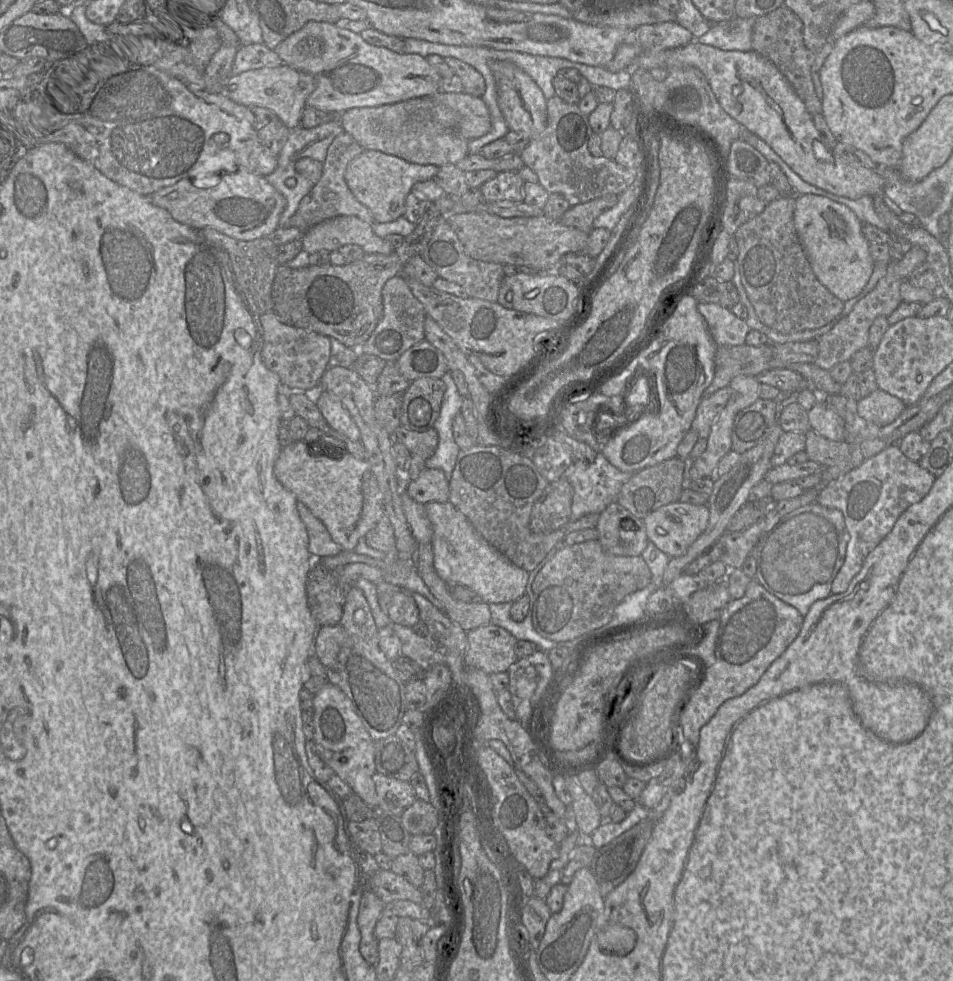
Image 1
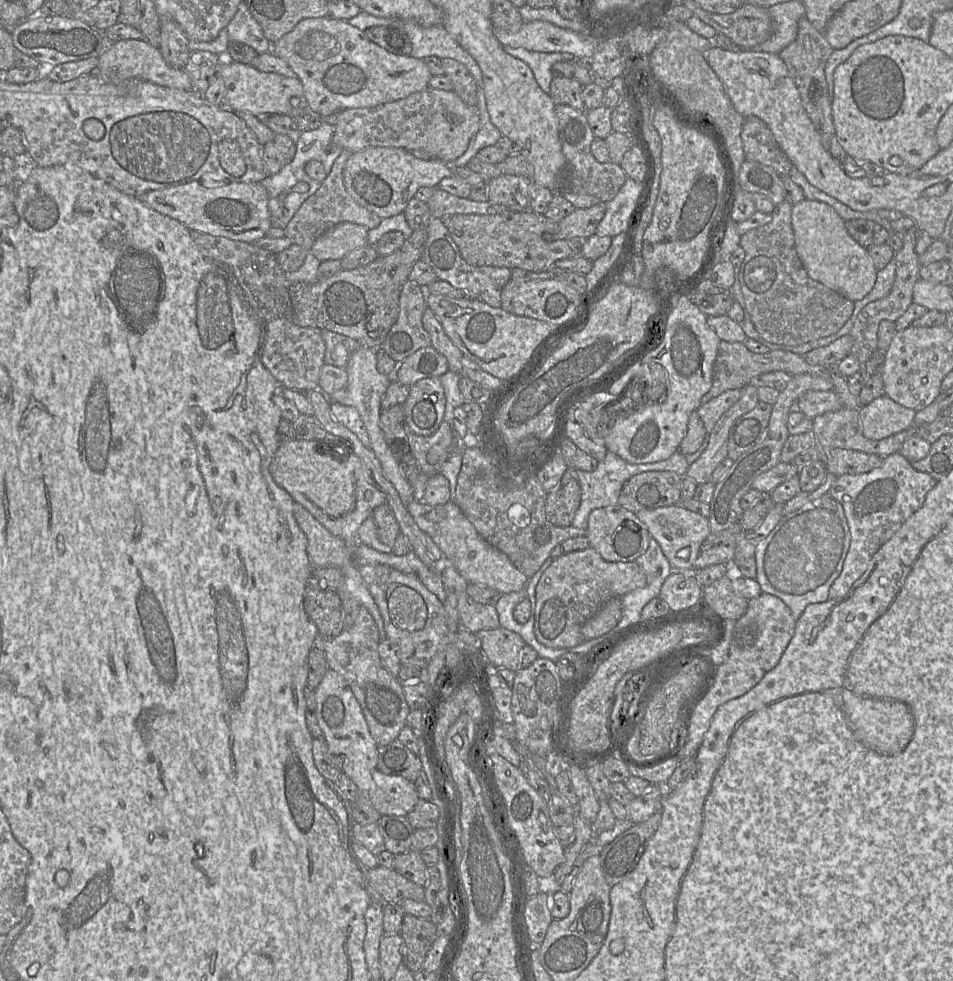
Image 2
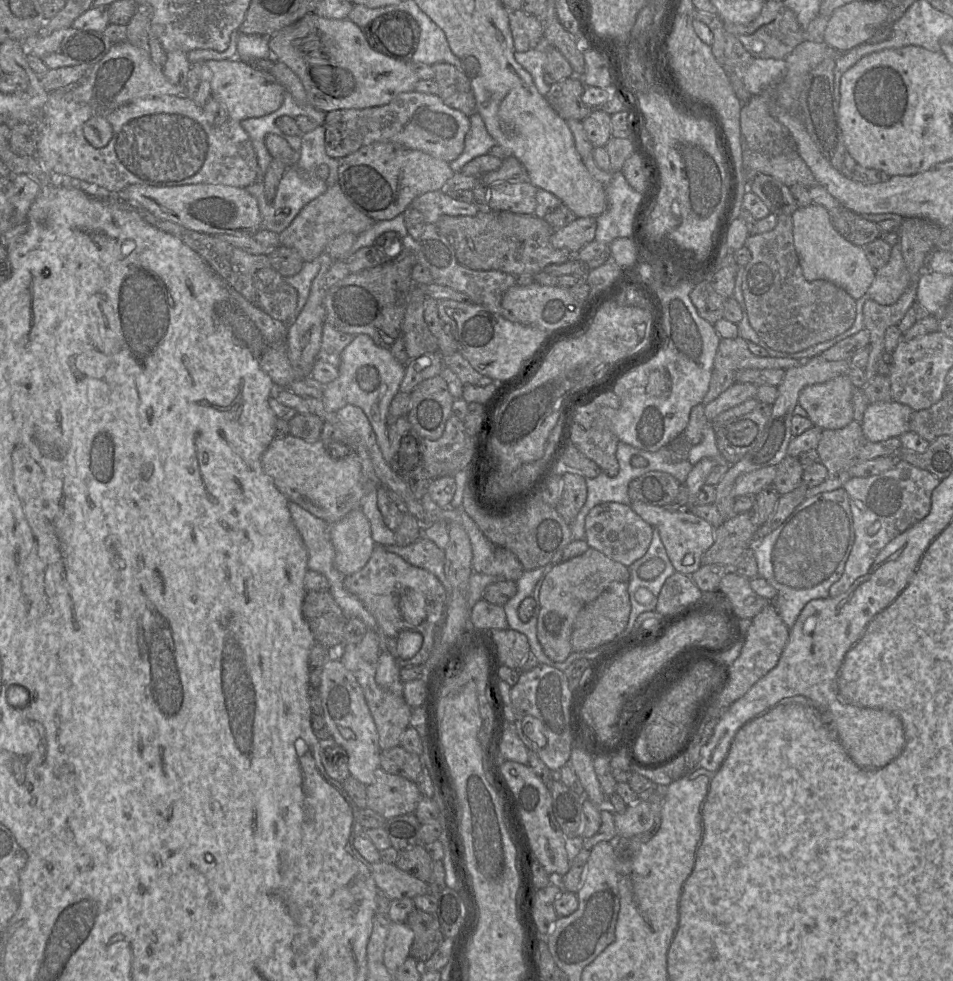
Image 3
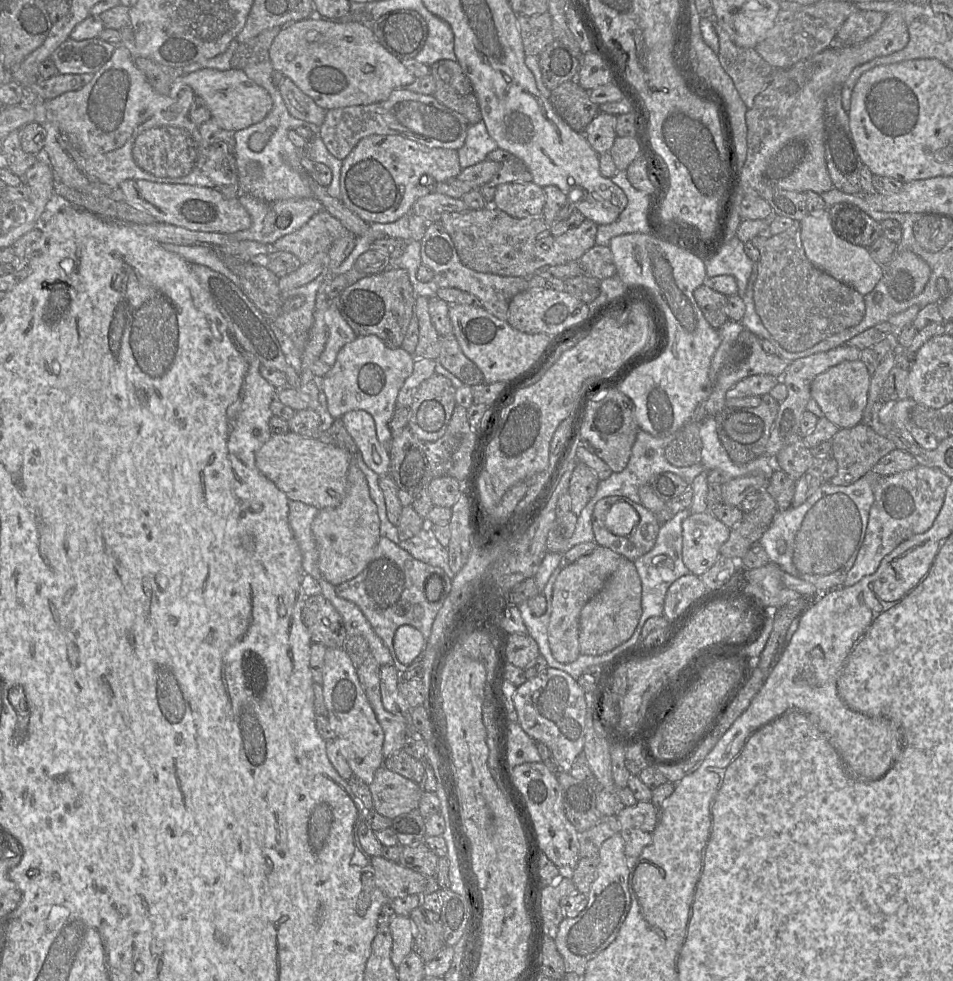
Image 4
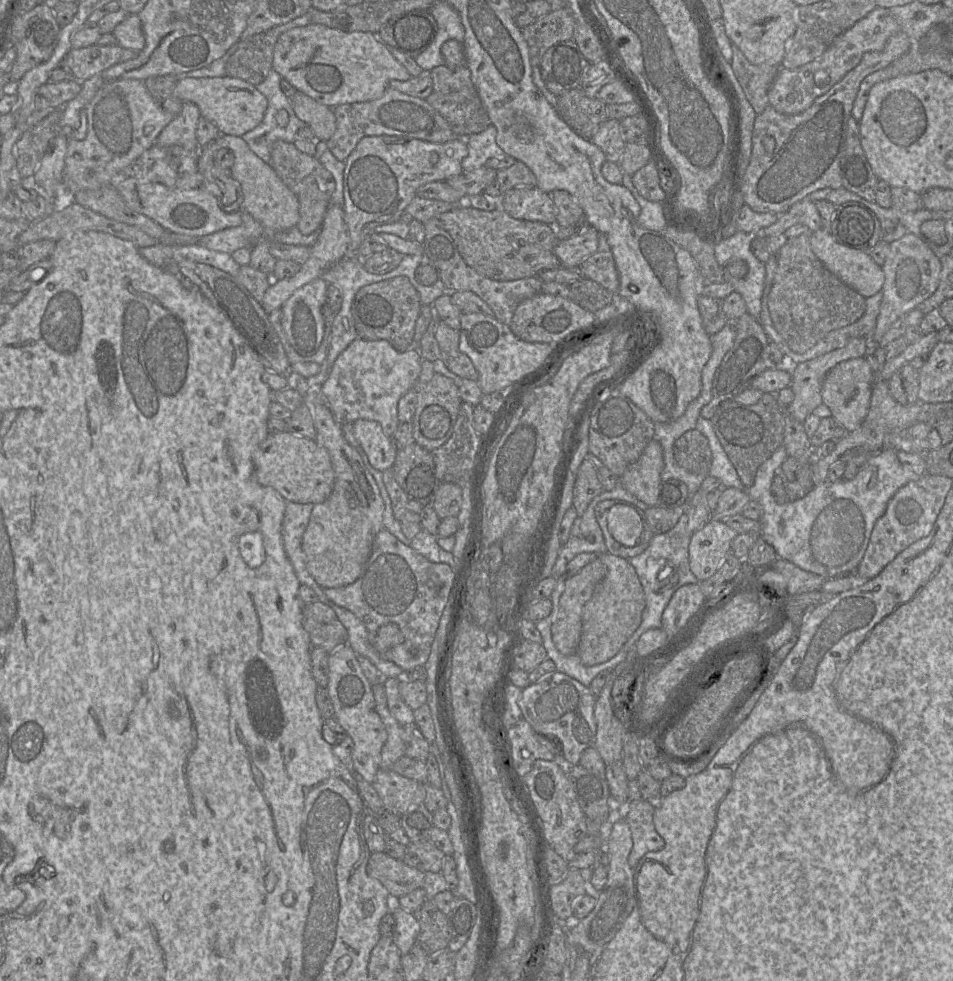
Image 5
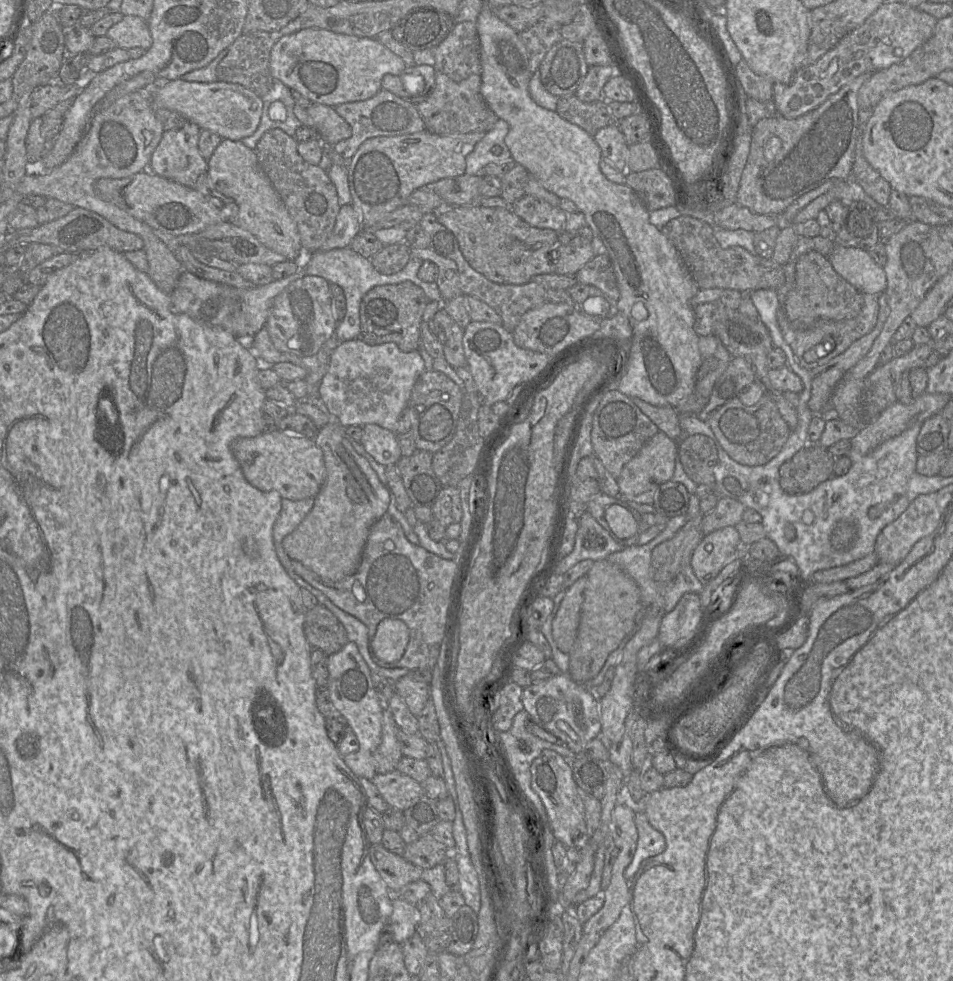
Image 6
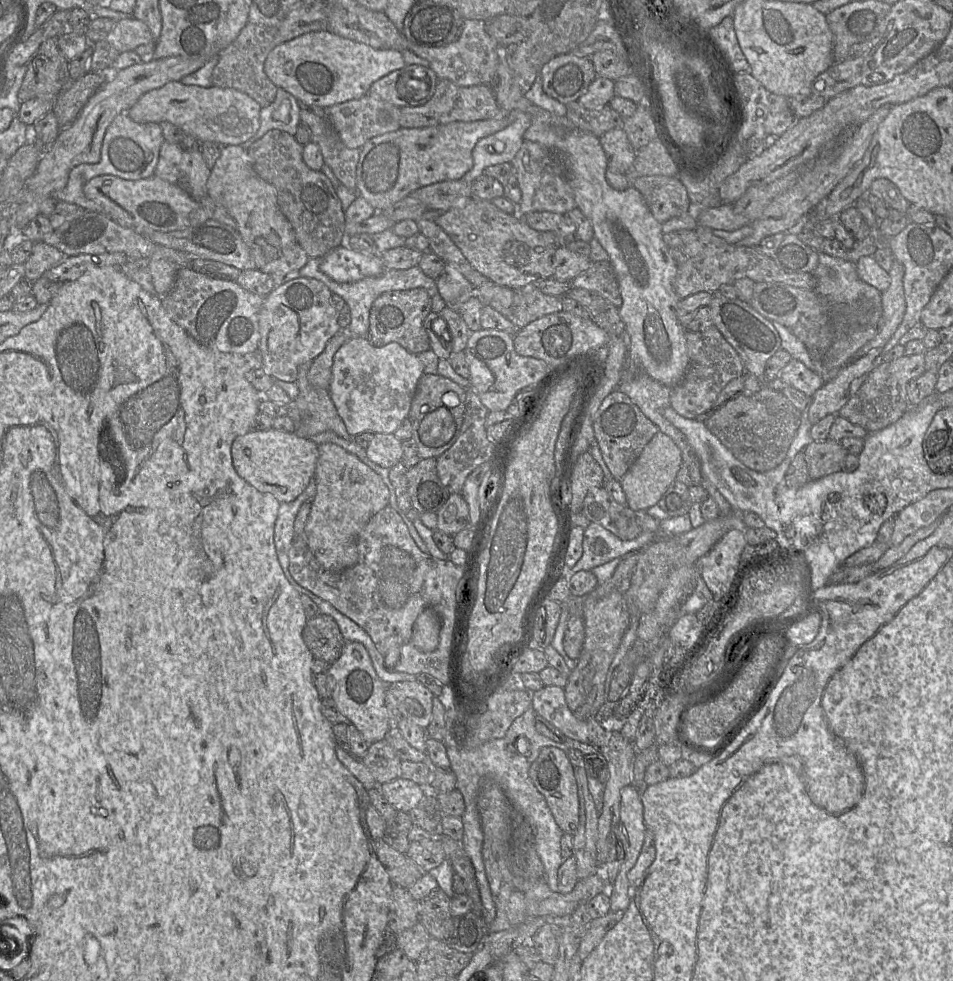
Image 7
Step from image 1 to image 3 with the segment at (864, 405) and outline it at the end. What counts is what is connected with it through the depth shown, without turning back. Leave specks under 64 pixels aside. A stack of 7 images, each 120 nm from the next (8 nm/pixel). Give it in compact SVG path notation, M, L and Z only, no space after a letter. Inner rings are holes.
M895 401L871 403L867 406L861 422L865 437L871 442L900 437L910 430L913 410Z

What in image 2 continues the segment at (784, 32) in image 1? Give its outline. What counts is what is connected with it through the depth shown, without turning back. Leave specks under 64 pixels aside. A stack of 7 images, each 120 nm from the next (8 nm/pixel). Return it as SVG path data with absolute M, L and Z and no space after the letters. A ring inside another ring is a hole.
M804 16L798 21L796 39L778 54L784 61L789 75L797 87L808 117L820 135L824 148L828 151L830 149L830 142L835 136L835 127L832 116L832 102L825 78L825 66L833 50L825 39L823 32L817 31Z

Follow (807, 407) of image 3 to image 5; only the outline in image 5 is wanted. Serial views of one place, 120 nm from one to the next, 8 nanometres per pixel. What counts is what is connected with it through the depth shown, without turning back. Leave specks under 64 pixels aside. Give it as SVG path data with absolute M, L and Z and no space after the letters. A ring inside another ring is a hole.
M865 357L840 362L825 376L822 385L822 402L831 411L831 417L847 432L857 430L865 420L870 406L875 374Z

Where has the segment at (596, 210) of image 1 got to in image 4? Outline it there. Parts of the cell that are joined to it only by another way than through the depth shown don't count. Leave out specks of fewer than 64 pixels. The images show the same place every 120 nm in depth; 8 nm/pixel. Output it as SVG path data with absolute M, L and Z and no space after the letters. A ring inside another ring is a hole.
M589 219L576 228L555 237L556 251L562 254L567 262L579 261L580 257L595 245L597 224Z

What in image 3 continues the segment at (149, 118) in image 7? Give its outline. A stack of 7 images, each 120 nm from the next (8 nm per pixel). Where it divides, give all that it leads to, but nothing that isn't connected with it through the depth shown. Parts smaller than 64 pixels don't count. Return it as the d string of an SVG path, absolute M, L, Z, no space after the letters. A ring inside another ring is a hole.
M238 58L203 62L204 78L210 82L211 96L223 105L228 117L241 122L277 111L283 104L286 91L271 74L258 72Z

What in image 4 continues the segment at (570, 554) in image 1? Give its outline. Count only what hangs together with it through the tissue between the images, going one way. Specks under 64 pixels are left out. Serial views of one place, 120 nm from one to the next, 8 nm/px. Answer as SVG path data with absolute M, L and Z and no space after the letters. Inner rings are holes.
M597 546L590 554L584 555L564 567L556 578L552 592L552 612L548 624L548 642L553 657L560 663L571 663L580 655L579 651L579 617L584 605L604 587L607 579L618 568L621 555L609 548Z

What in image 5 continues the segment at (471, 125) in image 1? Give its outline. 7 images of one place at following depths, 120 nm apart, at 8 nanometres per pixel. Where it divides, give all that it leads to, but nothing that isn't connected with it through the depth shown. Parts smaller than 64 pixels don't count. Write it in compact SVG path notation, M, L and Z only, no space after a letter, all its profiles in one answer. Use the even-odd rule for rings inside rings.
M390 87L378 99L343 104L333 108L333 112L336 117L336 131L327 141L327 146L339 161L346 161L363 137L389 135L432 143L446 143L458 138L447 120L425 99L404 94Z

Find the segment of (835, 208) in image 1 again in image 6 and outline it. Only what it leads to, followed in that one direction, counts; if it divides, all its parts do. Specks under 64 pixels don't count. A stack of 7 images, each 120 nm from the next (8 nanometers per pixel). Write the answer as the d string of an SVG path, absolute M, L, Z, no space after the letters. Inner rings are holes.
M835 245L828 256L834 270L863 294L886 290L887 276L866 250Z

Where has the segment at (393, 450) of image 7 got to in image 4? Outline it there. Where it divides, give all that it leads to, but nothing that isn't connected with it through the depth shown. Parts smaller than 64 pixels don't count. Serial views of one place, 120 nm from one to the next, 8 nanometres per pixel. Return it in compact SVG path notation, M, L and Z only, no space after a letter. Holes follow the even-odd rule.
M352 410L342 416L342 421L364 463L379 476L389 475L390 455L377 438L373 417L364 410Z

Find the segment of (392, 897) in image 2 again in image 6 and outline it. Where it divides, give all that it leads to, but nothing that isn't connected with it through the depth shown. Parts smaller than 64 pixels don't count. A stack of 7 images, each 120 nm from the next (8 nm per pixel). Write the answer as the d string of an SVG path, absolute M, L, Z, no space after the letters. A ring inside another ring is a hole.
M381 843L371 845L370 858L377 872L395 897L408 884L421 879L422 871L418 866L385 849Z

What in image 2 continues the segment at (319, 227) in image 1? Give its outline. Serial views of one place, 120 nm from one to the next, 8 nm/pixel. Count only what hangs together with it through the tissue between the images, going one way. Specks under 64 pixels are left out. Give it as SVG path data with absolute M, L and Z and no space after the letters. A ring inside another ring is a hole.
M339 223L315 240L310 253L319 261L341 260L350 251L368 245L368 231L368 228L360 224Z

